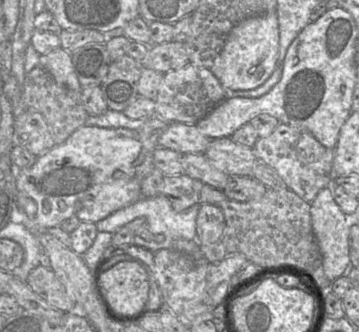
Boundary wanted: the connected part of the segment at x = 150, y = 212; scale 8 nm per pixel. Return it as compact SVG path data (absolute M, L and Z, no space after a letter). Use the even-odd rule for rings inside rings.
M163 195L151 198L141 198L136 203L118 210L105 219L96 223L99 232L114 234L118 229L126 226L136 218L144 217L149 223L148 231L154 235L154 241L162 242L165 249L174 248L175 241L179 239L196 240L196 218L202 204L194 204L184 212L176 212L171 202Z

